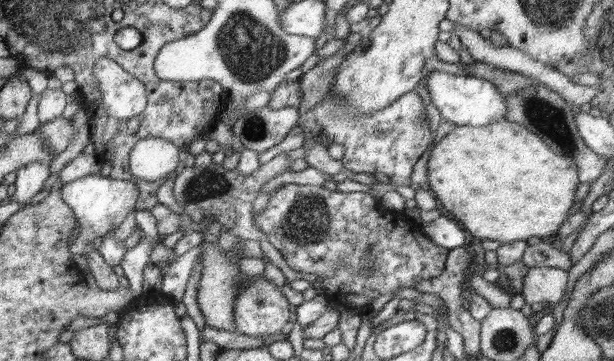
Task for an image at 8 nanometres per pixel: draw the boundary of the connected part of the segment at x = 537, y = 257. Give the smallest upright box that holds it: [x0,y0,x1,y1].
[522,240,571,272]

